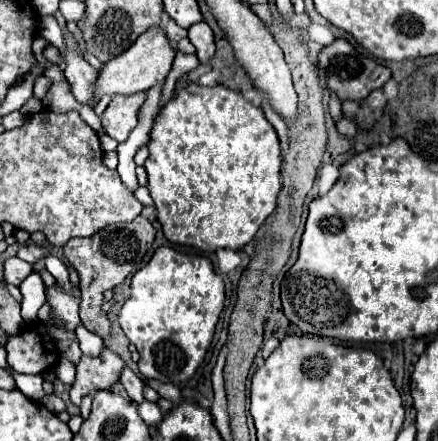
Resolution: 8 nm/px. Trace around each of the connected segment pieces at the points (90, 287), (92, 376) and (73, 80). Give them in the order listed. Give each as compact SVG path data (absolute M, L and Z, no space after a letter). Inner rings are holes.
M137 216L129 224L111 224L89 238L73 238L63 246L65 258L71 262L71 266L79 272L79 278L81 278L81 288L79 288L81 290L81 310L79 310L79 314L81 314L83 326L89 332L93 332L101 338L111 336L111 322L109 322L107 314L101 314L103 292L113 290L131 272L137 272L143 266L143 258L145 258L147 250L153 246L153 240L155 240L153 224L147 218Z
M107 348L99 358L83 356L77 364L75 384L71 386L71 402L79 406L83 396L93 396L99 390L111 390L119 382L125 366L127 364Z
M65 38L65 78L71 84L73 96L77 98L77 102L81 104L89 104L93 100L93 80L97 76L97 70L91 68L83 56L79 54L79 48L75 42L71 42L69 38Z

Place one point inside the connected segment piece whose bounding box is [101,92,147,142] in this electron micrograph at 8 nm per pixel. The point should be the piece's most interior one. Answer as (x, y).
(119, 119)

